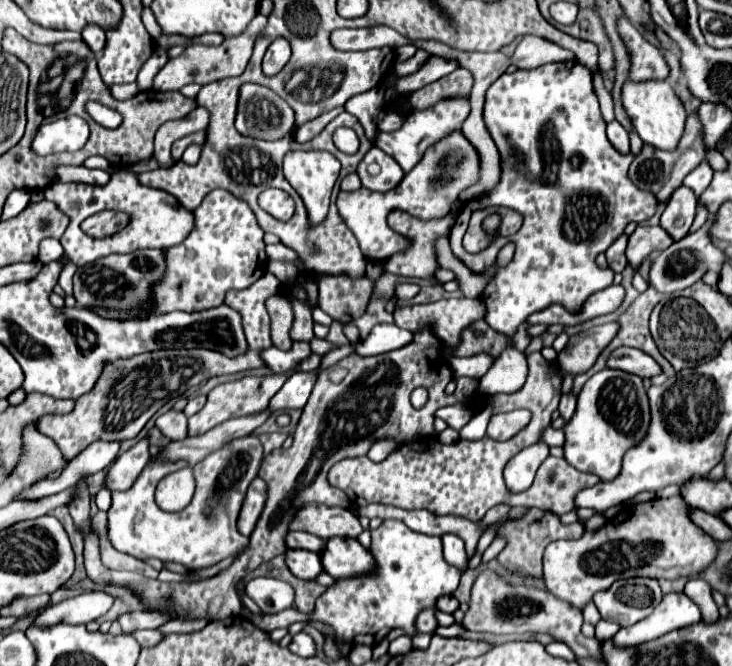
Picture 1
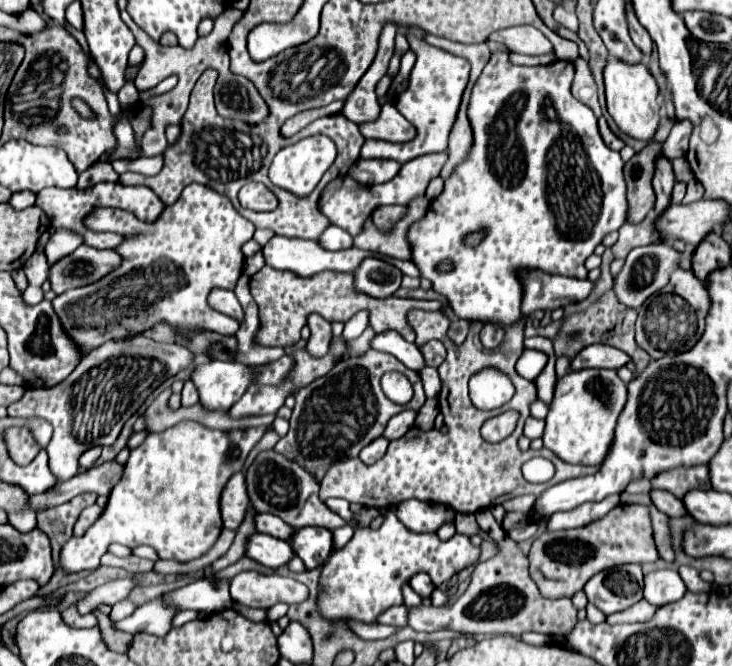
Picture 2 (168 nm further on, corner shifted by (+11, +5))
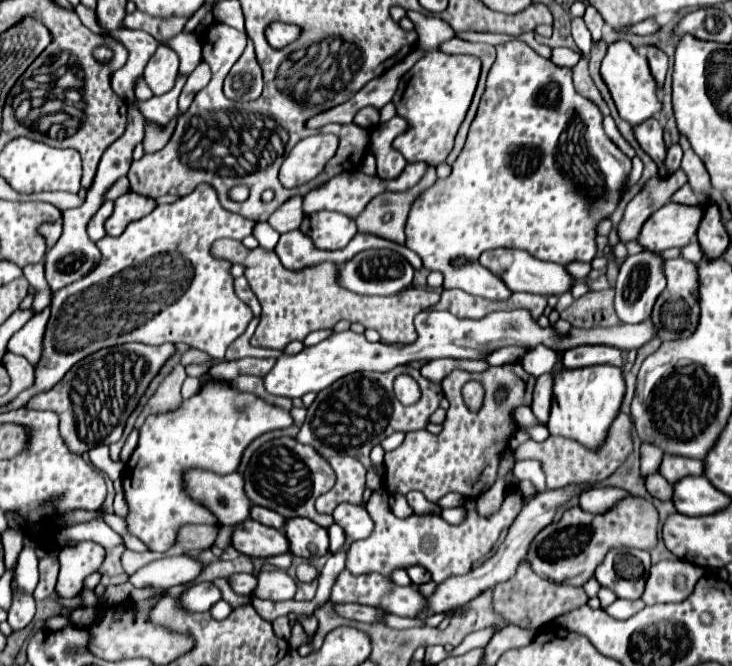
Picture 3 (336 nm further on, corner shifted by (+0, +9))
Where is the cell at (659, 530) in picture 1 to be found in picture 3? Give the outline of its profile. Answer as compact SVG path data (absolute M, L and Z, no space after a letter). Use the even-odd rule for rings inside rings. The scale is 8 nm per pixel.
M626 496L618 500L608 512L604 514L590 514L580 506L568 508L558 522L548 524L538 536L532 540L528 548L526 562L530 568L556 584L570 584L582 586L586 580L594 576L596 566L606 556L610 548L630 546L640 550L650 550L658 542L658 512L652 502L636 496Z

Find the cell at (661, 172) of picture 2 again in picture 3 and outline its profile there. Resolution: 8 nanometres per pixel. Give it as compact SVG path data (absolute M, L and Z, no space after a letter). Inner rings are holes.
M648 118L642 124L634 126L634 136L640 144L640 148L658 164L658 174L666 174L664 170L664 158L666 158L666 148L664 148L664 140L662 140L662 126L658 124L658 120Z

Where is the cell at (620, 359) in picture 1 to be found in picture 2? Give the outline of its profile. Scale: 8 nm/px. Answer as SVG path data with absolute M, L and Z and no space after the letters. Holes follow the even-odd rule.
M591 344L587 348L583 348L577 358L573 358L571 362L571 370L583 370L583 368L613 368L619 370L623 368L627 362L631 362L631 358L609 346L609 344Z

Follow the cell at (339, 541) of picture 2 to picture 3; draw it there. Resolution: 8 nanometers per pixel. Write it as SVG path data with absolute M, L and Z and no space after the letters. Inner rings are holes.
M336 524L328 526L328 538L330 538L330 552L338 552L344 544L344 530Z

